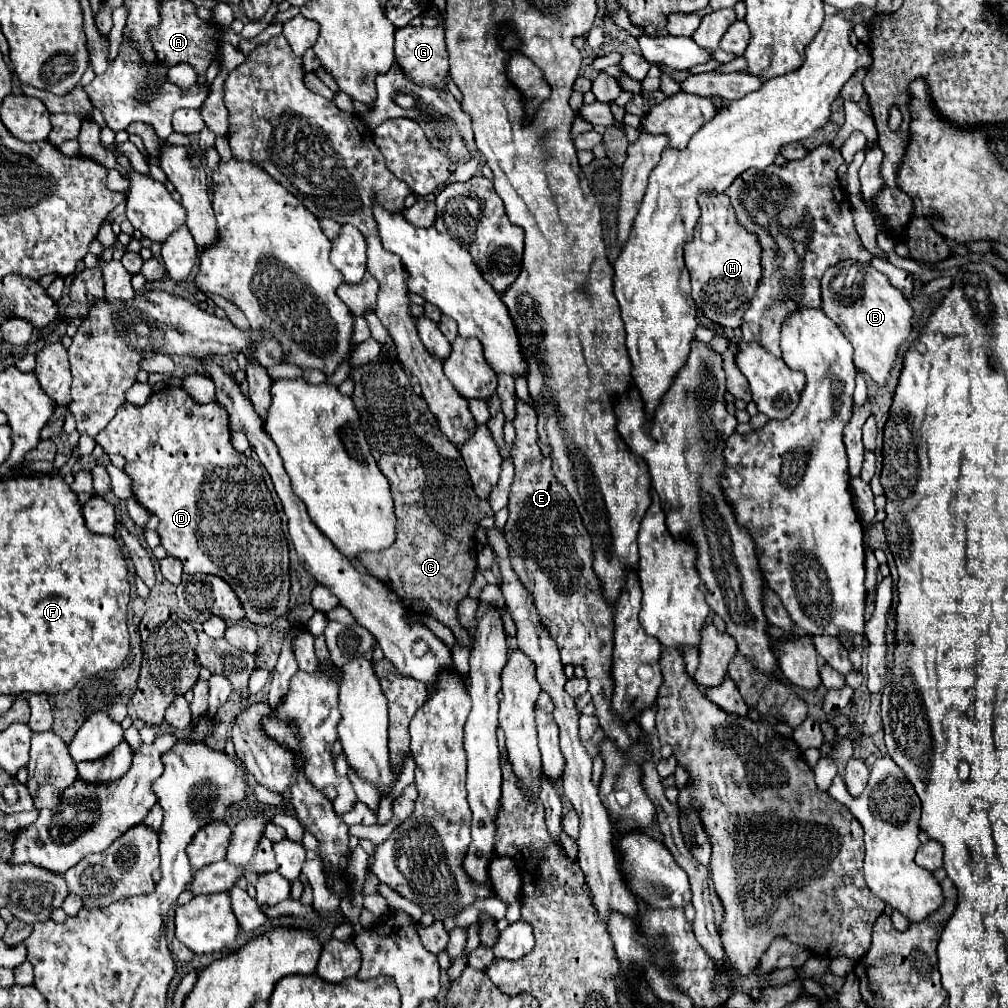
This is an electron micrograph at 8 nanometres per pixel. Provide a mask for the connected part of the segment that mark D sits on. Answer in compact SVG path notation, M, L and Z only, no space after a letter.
M165 387L157 393L153 393L149 397L149 401L141 407L137 405L131 405L131 403L123 403L119 409L117 409L117 415L111 419L111 423L105 427L105 431L101 431L101 435L97 435L97 443L105 449L107 455L123 455L125 457L125 473L129 475L131 479L131 491L135 495L135 499L149 511L153 513L157 519L159 519L159 525L157 525L157 533L161 537L161 545L165 547L167 555L173 555L173 557L179 557L181 563L183 563L183 573L211 573L211 575L217 575L221 579L225 579L231 589L235 591L235 595L239 597L245 613L247 613L247 619L251 623L257 623L257 625L271 625L275 623L279 617L283 617L287 611L289 611L289 547L287 547L287 539L285 539L285 533L281 529L281 517L277 515L277 507L275 507L275 501L265 485L265 479L263 479L263 467L253 461L251 457L245 457L243 453L235 451L233 445L231 445L231 429L229 429L229 415L227 411L219 405L219 403L197 403L189 397L189 393L181 387Z

